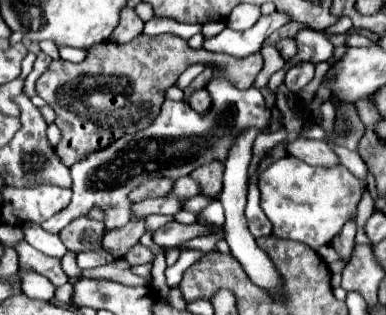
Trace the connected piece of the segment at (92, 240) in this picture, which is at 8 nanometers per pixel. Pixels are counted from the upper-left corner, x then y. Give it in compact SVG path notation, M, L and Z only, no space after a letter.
M80 216L80 218L74 218L64 230L60 230L60 238L64 246L72 252L100 250L104 232L106 228L102 222L94 222L94 218Z

